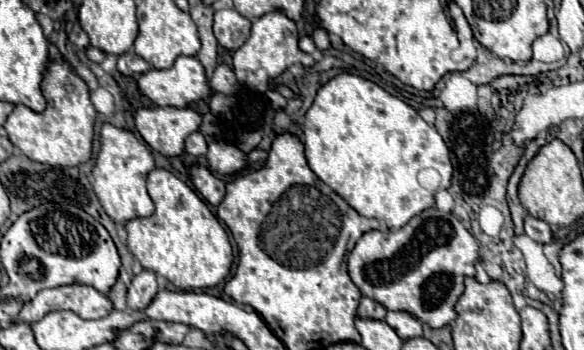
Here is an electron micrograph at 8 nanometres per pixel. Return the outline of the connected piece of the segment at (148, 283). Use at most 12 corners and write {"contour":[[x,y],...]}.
{"contour":[[143,270],[131,280],[127,306],[143,310],[157,294],[157,276]]}

